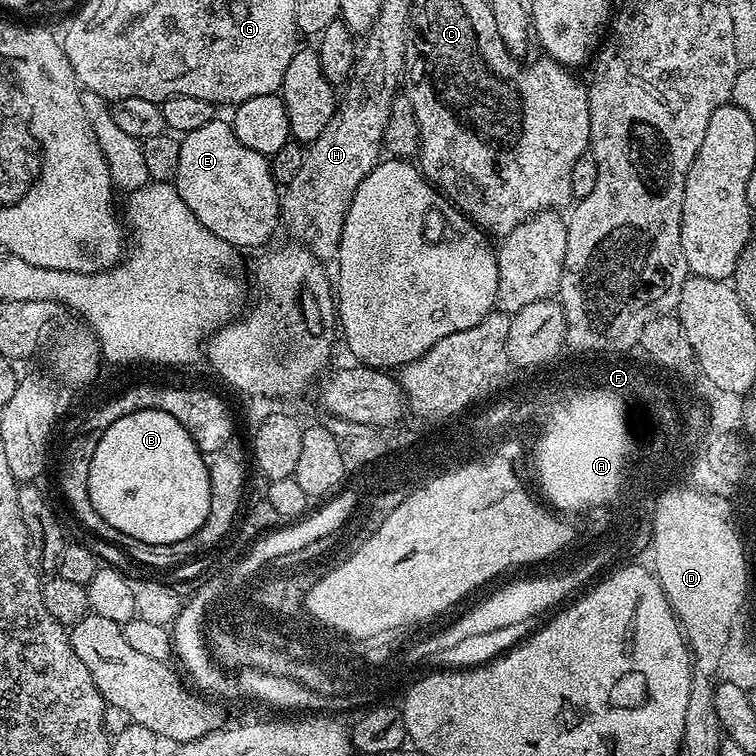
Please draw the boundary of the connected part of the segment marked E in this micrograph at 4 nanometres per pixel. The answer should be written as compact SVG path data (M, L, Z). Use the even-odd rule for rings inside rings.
M223 118L206 122L206 126L198 130L183 133L180 146L174 185L178 195L194 212L198 221L206 226L206 230L210 230L210 234L218 234L218 238L233 244L238 250L260 247L263 249L263 244L275 234L276 227L281 227L282 224L282 196L278 191L276 179L272 176L269 157L258 154L258 150L250 150L250 146L242 146L231 123Z

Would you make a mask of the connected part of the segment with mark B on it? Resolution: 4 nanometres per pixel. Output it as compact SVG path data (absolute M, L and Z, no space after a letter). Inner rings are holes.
M147 408L118 418L102 432L90 462L89 496L94 510L115 530L157 546L176 544L179 540L191 541L206 522L210 494L206 462L202 462L198 446L178 418L170 418L170 414L162 410Z

